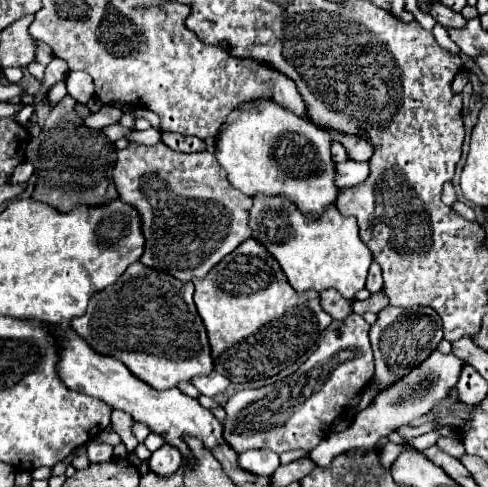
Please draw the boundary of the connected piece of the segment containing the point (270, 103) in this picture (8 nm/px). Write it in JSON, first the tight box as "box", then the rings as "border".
{"box":[217,98,337,216],"border":[[[271,98],[251,100],[245,104],[239,104],[221,126],[219,138],[217,138],[217,160],[227,170],[229,182],[241,190],[247,196],[255,196],[259,192],[271,194],[271,196],[285,196],[291,202],[297,204],[297,208],[305,216],[321,216],[329,204],[335,204],[337,200],[337,186],[333,182],[335,178],[335,164],[329,154],[331,136],[327,130],[317,128],[311,120],[301,118],[293,114],[291,110],[283,108]]]}

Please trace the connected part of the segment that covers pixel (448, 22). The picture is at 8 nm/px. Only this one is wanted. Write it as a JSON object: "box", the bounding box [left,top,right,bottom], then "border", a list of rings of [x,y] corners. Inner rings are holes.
{"box":[431,4,467,28],"border":[[[433,4],[431,16],[445,28],[465,28],[465,24],[467,24],[467,20],[461,14],[445,8],[443,4]]]}

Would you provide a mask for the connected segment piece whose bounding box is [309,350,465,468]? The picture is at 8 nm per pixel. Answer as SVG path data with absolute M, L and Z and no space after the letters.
M439 350L431 352L431 356L425 358L423 364L419 364L417 368L413 368L413 372L409 372L407 376L397 380L397 384L393 384L393 388L383 388L365 410L357 412L353 424L345 432L339 432L339 434L331 432L317 446L319 454L315 456L315 450L313 450L309 454L309 458L317 466L325 468L325 466L329 466L327 460L333 460L333 456L339 456L339 454L343 454L351 448L375 446L381 436L389 436L389 434L397 432L397 428L413 424L417 418L421 418L421 416L429 414L431 410L435 410L449 396L449 388L457 386L463 366L465 366L465 360L457 358L453 352L449 352L449 354L443 354Z

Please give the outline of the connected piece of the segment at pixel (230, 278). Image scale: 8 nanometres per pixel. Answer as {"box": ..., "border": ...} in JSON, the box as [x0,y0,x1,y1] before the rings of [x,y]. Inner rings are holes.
{"box":[193,238,331,382],"border":[[[249,238],[237,246],[205,280],[193,280],[195,306],[205,324],[213,366],[231,382],[271,378],[307,354],[331,324],[331,316],[321,308],[319,292],[295,292],[289,288],[281,266],[269,252]],[[231,290],[257,290],[235,294]]]}

